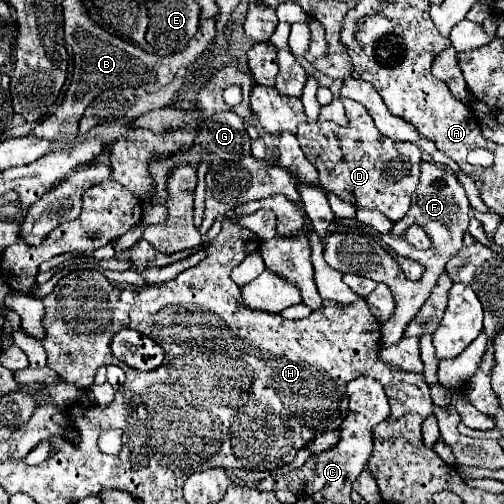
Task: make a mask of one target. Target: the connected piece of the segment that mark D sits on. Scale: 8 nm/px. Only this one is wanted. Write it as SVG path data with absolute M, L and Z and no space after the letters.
M341 99L349 123L343 127L331 121L299 125L297 139L305 157L317 167L321 187L337 193L355 207L371 207L385 213L393 223L409 211L411 193L419 183L421 149L411 143L385 139L363 105L351 99Z

